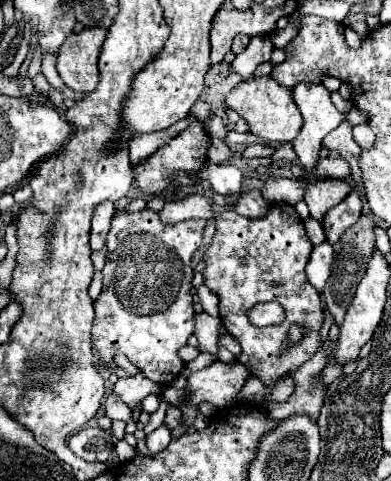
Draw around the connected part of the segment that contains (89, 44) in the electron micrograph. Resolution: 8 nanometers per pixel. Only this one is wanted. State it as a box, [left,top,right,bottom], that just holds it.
[57,27,107,93]

